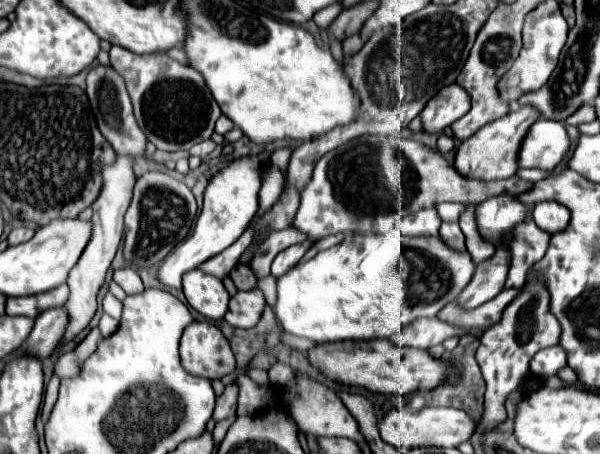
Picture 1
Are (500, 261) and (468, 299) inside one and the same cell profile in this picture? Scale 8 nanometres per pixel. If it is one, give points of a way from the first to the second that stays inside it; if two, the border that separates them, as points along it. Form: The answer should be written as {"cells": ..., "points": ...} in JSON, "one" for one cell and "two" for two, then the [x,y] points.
{"cells":"one","points":[[492,263],[466,297]]}

